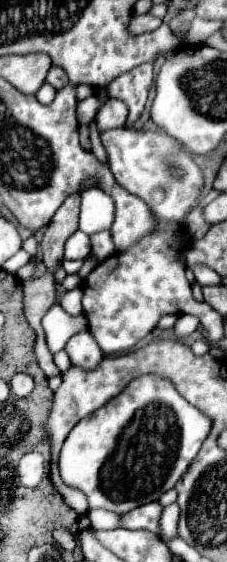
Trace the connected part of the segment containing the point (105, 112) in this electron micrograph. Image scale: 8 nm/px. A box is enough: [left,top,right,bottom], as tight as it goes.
[97,99,127,131]

